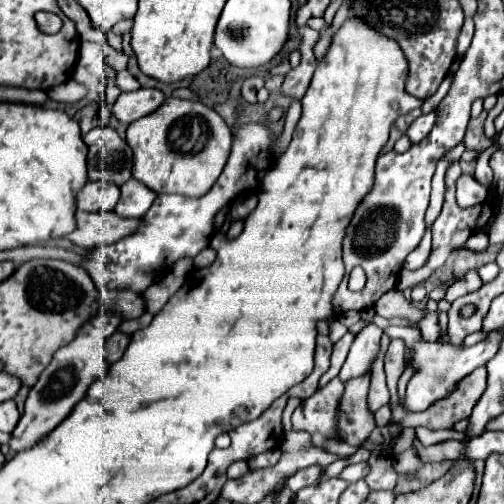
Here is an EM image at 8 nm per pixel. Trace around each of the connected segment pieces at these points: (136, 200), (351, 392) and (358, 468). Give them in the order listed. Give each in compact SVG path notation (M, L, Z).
M136 179L126 181L120 191L122 197L114 209L114 213L120 213L120 217L142 217L144 213L148 213L150 205L156 199L156 193L152 193L152 189Z
M362 375L346 383L342 397L342 413L338 419L338 437L354 447L360 447L376 427L374 415L366 407L366 395L372 375Z
M360 462L347 466L344 471L342 471L342 479L348 481L348 483L354 483L358 479L364 479L368 475L370 468L367 462Z

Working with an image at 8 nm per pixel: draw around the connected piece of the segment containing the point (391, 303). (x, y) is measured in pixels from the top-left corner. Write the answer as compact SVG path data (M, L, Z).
M392 289L386 291L384 295L375 303L376 315L390 319L398 317L398 319L406 319L410 327L418 327L420 321L426 317L426 311L418 309L412 301L408 301L404 297L404 293L400 289Z

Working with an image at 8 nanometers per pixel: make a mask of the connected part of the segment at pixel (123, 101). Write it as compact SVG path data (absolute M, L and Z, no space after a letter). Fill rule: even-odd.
M138 89L132 93L122 93L112 105L112 113L122 123L132 123L140 117L154 113L164 101L164 93L160 89Z

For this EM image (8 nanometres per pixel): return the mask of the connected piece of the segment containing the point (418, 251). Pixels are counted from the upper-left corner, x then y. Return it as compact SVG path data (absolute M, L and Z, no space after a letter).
M426 229L426 235L424 235L422 243L406 257L404 267L406 269L418 269L418 267L422 267L426 263L428 255L430 255L430 229Z

